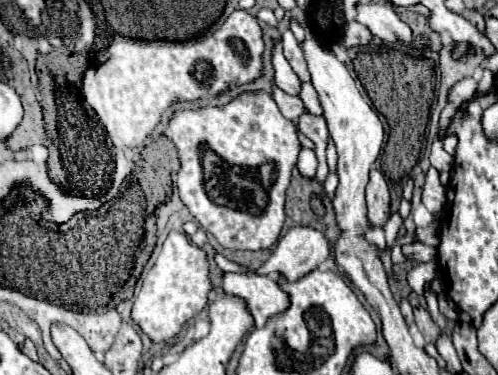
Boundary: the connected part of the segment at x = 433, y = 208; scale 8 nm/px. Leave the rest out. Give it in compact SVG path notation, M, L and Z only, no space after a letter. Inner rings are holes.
M429 168L429 172L427 172L427 182L423 188L423 204L433 214L441 212L445 206L445 188L441 186L439 172L435 168Z

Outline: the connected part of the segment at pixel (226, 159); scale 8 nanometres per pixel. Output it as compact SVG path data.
M245 92L223 108L207 106L201 110L175 112L169 122L169 138L173 140L181 160L177 176L179 196L191 216L227 250L271 248L277 242L285 222L285 190L301 150L295 124L283 118L275 100L267 92Z

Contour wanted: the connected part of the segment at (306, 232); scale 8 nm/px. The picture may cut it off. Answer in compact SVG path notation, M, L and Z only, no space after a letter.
M305 226L291 228L277 244L269 260L255 270L259 276L271 276L273 272L285 276L287 280L299 280L307 272L319 268L321 262L329 258L327 238Z

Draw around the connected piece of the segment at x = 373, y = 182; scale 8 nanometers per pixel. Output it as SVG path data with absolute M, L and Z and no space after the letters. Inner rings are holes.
M371 170L371 180L367 184L367 220L369 228L383 228L389 218L391 196L387 182L379 170Z

